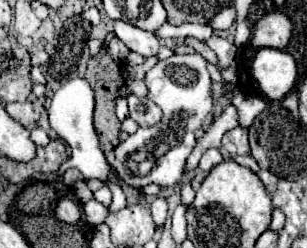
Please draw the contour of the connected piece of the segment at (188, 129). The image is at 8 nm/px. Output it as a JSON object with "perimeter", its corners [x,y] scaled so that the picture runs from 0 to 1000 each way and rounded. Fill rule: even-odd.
{"perimeter":[[[599,218],[599,226],[554,226],[547,242],[521,242],[476,306],[469,331],[482,347],[482,395],[528,435],[528,484],[495,516],[450,516],[436,540],[417,548],[417,565],[391,573],[371,597],[378,621],[378,685],[391,734],[417,750],[476,750],[476,742],[515,742],[515,750],[573,750],[599,710],[606,645],[638,589],[638,524],[664,516],[664,500],[697,460],[697,411],[691,411],[691,315],[678,290],[678,250],[651,218]],[[443,605],[476,605],[508,645],[502,677],[450,710],[417,677],[423,621]]]}

